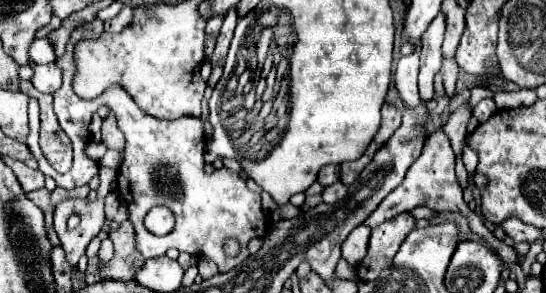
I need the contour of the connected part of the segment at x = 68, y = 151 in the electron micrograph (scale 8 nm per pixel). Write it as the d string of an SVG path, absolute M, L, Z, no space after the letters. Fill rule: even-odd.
M22 81L20 87L22 87L22 93L36 97L38 103L40 103L39 144L42 147L44 157L50 161L50 165L54 169L70 169L72 167L72 143L58 125L58 119L56 119L54 109L52 109L52 105L54 105L52 95L40 93L32 85L32 81Z

